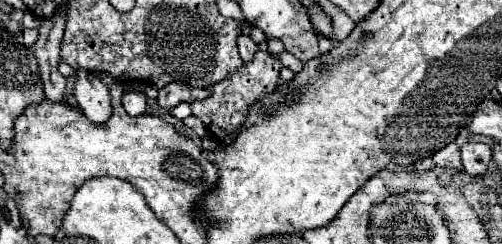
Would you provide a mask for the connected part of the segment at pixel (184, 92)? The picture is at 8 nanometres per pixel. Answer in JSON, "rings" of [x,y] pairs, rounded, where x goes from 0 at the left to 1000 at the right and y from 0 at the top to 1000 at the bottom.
{"rings":[[[337,340],[333,357],[317,365],[317,398],[313,422],[329,447],[349,439],[361,414],[384,414],[384,406],[408,406],[416,389],[412,365],[400,357],[373,357],[373,348],[357,348],[357,340]]]}

